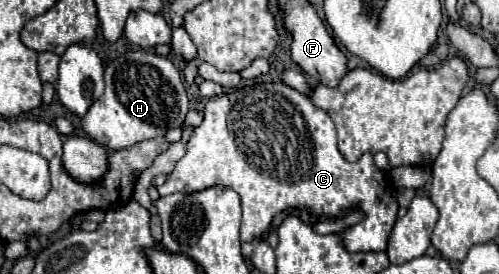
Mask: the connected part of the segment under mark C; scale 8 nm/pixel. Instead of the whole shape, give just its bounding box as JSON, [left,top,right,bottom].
[158,82,398,252]

